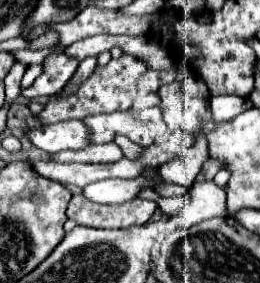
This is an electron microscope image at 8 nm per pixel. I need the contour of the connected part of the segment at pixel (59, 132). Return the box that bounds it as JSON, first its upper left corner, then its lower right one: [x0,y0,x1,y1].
[28,120,90,154]

